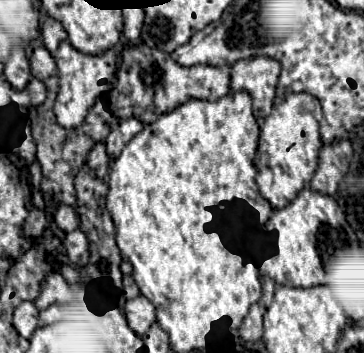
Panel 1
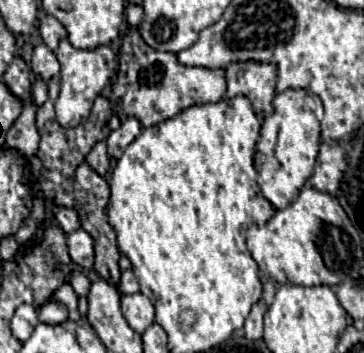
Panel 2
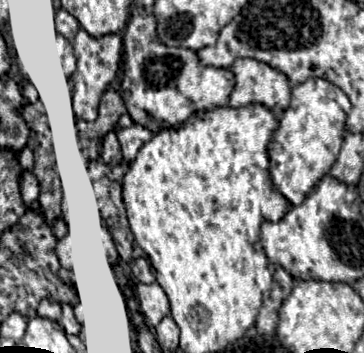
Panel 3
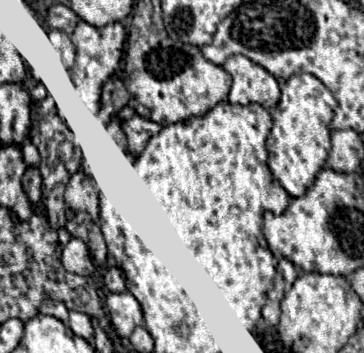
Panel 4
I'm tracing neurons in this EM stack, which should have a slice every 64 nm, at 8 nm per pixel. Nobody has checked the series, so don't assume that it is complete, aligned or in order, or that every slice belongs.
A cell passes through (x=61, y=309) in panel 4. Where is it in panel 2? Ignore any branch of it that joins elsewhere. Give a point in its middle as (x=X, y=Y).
(x=53, y=313)

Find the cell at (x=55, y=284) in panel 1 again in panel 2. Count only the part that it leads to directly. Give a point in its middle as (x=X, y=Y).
(x=66, y=295)

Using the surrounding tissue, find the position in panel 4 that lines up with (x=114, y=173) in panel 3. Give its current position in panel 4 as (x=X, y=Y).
(x=91, y=186)

